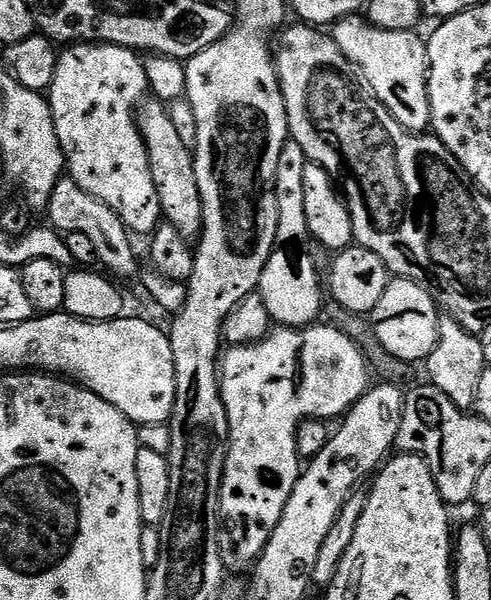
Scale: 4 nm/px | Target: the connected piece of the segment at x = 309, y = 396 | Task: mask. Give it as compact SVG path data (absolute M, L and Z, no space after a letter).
M314 322L308 328L277 326L270 331L269 335L258 340L256 344L239 344L226 347L219 361L219 371L221 374L221 397L223 398L223 406L227 406L227 418L229 419L229 443L225 453L225 473L221 479L221 506L219 509L224 523L225 520L229 523L229 540L227 536L223 544L223 559L226 569L233 570L233 568L245 567L248 569L267 546L275 526L279 526L283 506L287 506L287 498L291 498L291 490L295 490L295 482L302 474L303 460L297 455L299 426L304 420L333 422L333 419L336 421L338 418L344 417L345 413L353 407L353 403L371 386L371 379L369 380L371 369L368 362L365 361L365 355L359 350L359 346L355 346L355 342L351 342L351 338L347 338L347 334L343 334L328 322Z

